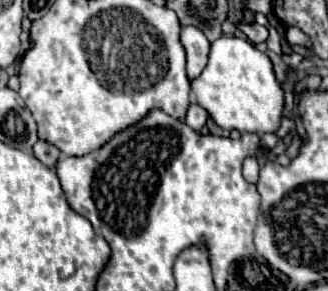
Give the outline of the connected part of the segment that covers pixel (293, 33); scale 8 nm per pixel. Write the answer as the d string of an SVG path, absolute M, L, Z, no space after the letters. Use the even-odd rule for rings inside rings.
M286 26L286 30L284 30L284 38L288 40L288 44L290 46L304 46L304 48L312 48L310 46L310 40L308 40L308 36L300 30L300 28L294 28L294 26Z

